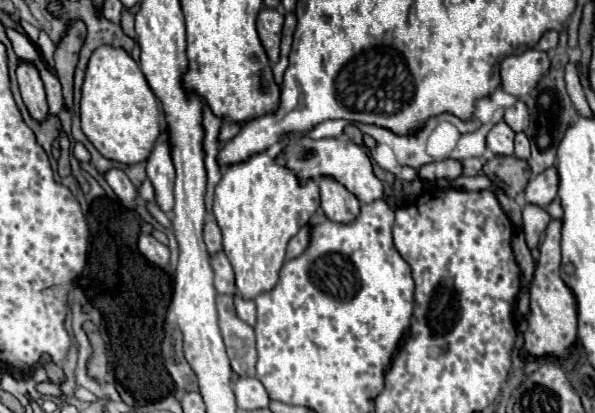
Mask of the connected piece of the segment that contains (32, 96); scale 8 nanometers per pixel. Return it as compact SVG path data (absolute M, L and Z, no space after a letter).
M20 63L20 67L16 69L16 77L18 77L24 105L28 107L34 121L42 123L48 117L48 103L46 103L46 93L44 93L38 71L32 65Z

